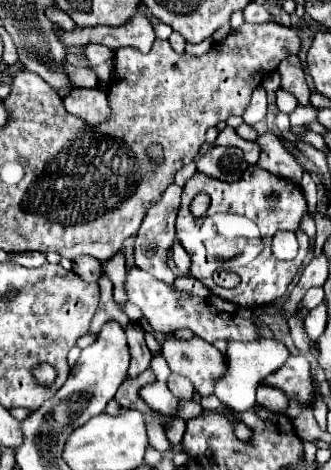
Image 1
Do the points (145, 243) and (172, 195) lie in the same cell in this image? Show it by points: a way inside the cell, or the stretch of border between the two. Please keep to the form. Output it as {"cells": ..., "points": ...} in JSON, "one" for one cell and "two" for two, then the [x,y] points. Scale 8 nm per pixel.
{"cells":"one","points":[[161,220]]}

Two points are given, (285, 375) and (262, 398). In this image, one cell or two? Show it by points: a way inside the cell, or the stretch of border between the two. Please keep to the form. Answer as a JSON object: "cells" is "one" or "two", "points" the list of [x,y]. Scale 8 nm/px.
{"cells":"two","points":[[262,384],[281,390],[281,393],[284,393],[289,399]]}

